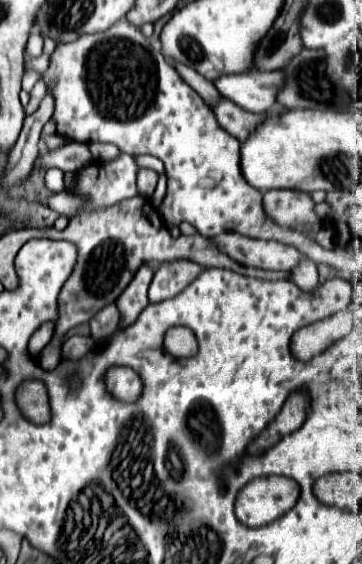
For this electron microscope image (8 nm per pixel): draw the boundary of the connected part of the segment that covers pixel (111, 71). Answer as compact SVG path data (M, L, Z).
M126 19L116 21L110 29L82 35L72 43L56 45L50 55L50 65L42 73L46 89L54 95L56 133L80 143L114 143L122 153L130 155L154 155L164 161L168 191L160 205L160 215L166 225L180 225L188 221L200 235L214 237L220 233L240 233L256 239L274 239L280 243L294 245L302 251L310 247L310 241L288 227L272 223L262 205L262 193L248 185L240 169L240 141L220 129L212 109L202 97L178 75L178 71L166 63L162 53L152 51L146 37L138 27L132 27Z

